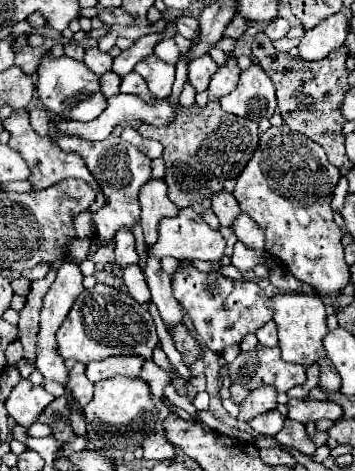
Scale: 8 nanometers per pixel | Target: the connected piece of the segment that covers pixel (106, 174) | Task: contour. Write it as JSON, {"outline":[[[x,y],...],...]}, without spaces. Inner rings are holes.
{"outline":[[[49,121],[49,137],[65,151],[75,151],[79,153],[93,177],[97,179],[103,195],[105,195],[105,205],[93,213],[93,223],[97,237],[101,241],[113,241],[115,233],[119,229],[133,229],[133,223],[139,221],[141,205],[139,205],[139,189],[151,179],[151,159],[145,157],[137,147],[131,143],[123,141],[117,135],[109,135],[105,141],[81,141],[81,137],[65,137],[65,133],[57,133],[55,121]]]}

